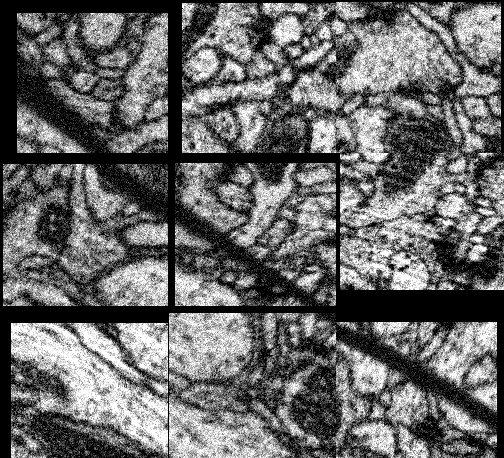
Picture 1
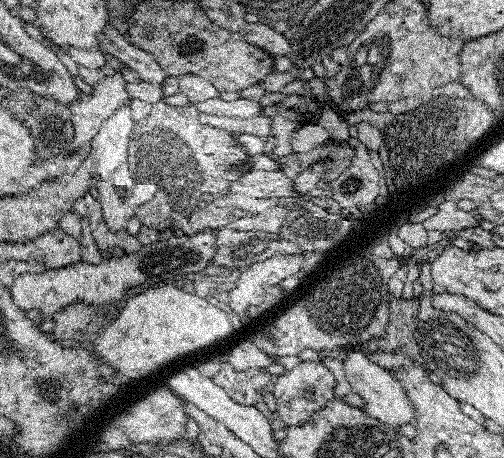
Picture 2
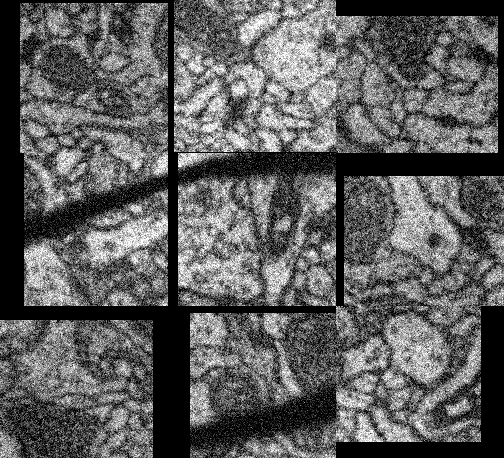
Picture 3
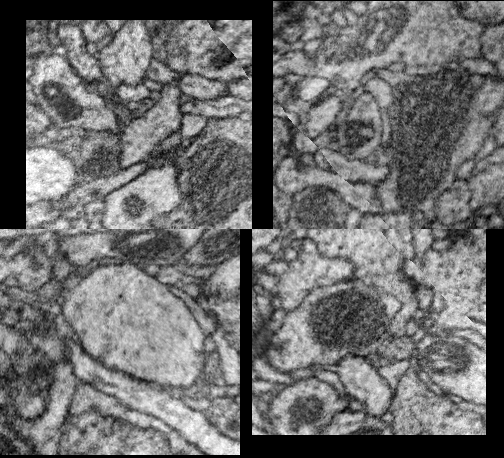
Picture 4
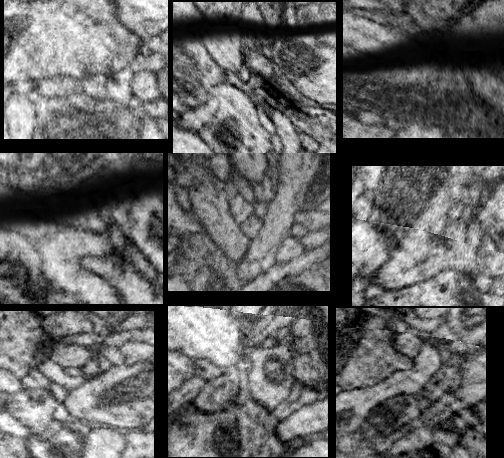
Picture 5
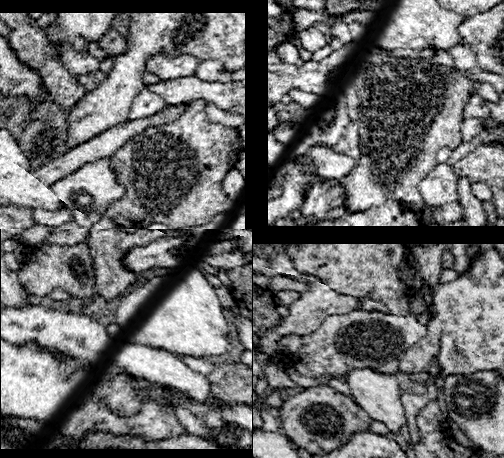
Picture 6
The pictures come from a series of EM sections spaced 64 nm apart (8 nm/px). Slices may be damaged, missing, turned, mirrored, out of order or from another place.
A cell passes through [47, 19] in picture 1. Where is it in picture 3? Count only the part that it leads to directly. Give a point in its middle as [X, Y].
[445, 313]

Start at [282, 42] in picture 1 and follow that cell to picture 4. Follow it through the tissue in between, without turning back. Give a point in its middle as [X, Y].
[312, 30]

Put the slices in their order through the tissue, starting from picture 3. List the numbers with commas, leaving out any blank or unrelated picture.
3, 2, 4, 6, 5, 1

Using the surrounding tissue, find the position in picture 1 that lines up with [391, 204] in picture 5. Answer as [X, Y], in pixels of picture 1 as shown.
[390, 175]

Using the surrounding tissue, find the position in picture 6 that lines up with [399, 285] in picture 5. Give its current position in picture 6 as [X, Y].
[352, 213]

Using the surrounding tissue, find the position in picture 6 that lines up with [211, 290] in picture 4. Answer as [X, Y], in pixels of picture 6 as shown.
[225, 263]

